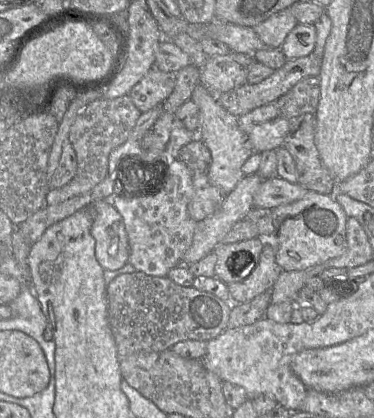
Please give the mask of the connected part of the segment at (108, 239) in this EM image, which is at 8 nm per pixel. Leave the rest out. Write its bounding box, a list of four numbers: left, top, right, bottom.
[89,199,129,270]

